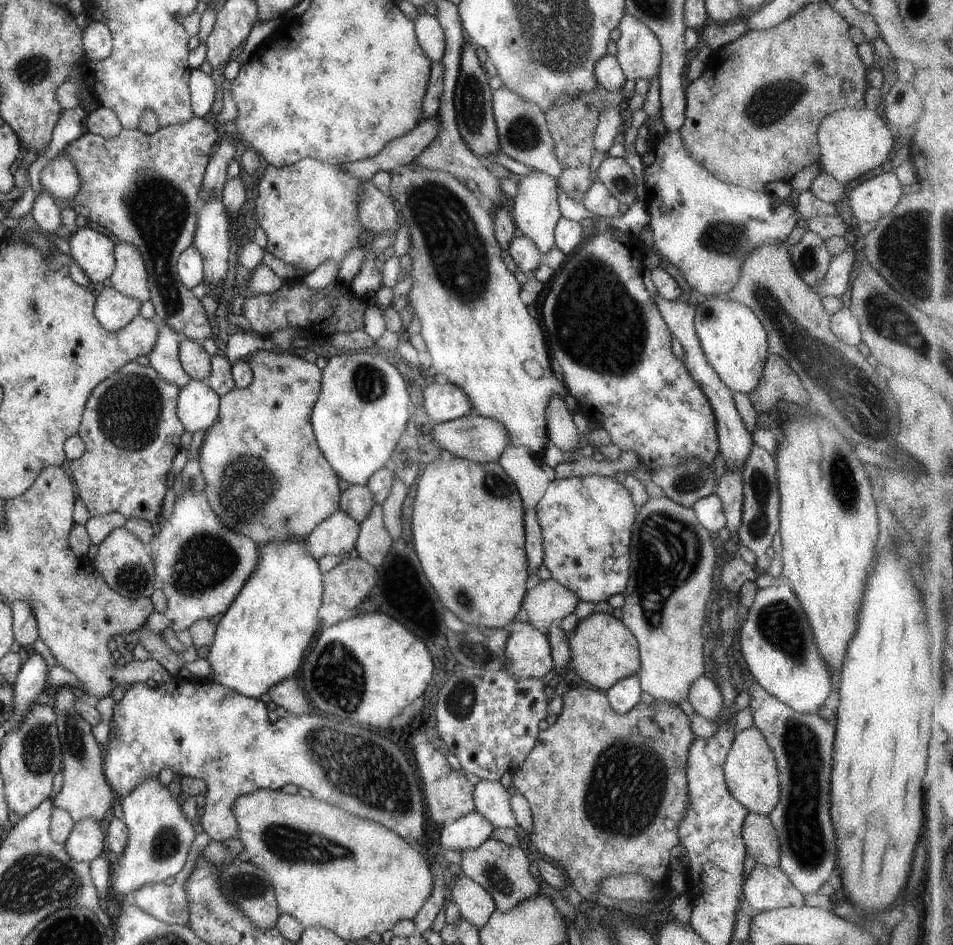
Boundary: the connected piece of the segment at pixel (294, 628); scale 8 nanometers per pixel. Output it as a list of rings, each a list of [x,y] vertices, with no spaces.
[[[306,540],[275,541],[258,546],[259,560],[255,571],[217,624],[207,655],[212,668],[211,677],[204,677],[206,682],[220,683],[238,694],[255,699],[260,699],[262,694],[269,692],[281,680],[298,672],[304,652],[307,652],[306,648],[321,624],[318,610],[322,606],[324,592],[319,562],[307,551]]]

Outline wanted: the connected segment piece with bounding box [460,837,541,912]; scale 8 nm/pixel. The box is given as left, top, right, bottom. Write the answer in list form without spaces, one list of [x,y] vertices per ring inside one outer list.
[[[488,837],[476,848],[462,849],[460,853],[462,857],[460,868],[464,872],[464,877],[481,884],[492,895],[499,911],[509,911],[524,899],[541,893],[538,882],[530,874],[530,862],[519,846]]]

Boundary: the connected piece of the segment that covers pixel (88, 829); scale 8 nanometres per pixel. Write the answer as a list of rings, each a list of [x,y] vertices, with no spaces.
[[[92,817],[79,820],[68,835],[64,846],[75,861],[88,861],[98,856],[105,846],[105,822]]]

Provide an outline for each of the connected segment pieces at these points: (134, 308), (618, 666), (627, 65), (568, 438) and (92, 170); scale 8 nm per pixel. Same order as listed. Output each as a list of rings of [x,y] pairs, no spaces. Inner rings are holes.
[[[105,286],[95,301],[94,316],[108,331],[124,328],[140,312],[140,299],[123,295],[112,286]]]
[[[595,611],[580,619],[575,630],[568,634],[571,650],[569,665],[580,678],[592,684],[594,688],[606,692],[615,682],[638,672],[639,644],[622,619]]]
[[[625,12],[617,27],[620,29],[621,35],[617,41],[616,57],[627,78],[634,79],[635,81],[640,78],[646,78],[650,82],[652,78],[659,76],[662,47],[654,32],[641,20],[638,20],[628,12]]]
[[[560,395],[551,397],[547,406],[547,440],[554,443],[554,446],[563,449],[566,453],[574,453],[579,447],[583,448],[583,441],[580,432],[572,421],[572,412],[566,408],[564,398]]]
[[[194,116],[185,123],[160,127],[154,134],[146,134],[140,129],[123,128],[116,136],[104,138],[86,131],[65,146],[81,182],[78,192],[69,198],[72,208],[102,228],[108,228],[120,241],[139,248],[149,272],[150,300],[155,306],[155,316],[152,319],[157,324],[166,323],[179,334],[199,342],[212,336],[211,320],[208,319],[201,300],[179,282],[177,260],[180,253],[193,243],[197,214],[204,203],[200,200],[202,179],[212,148],[219,142],[221,135],[222,131],[217,131],[204,117]]]

